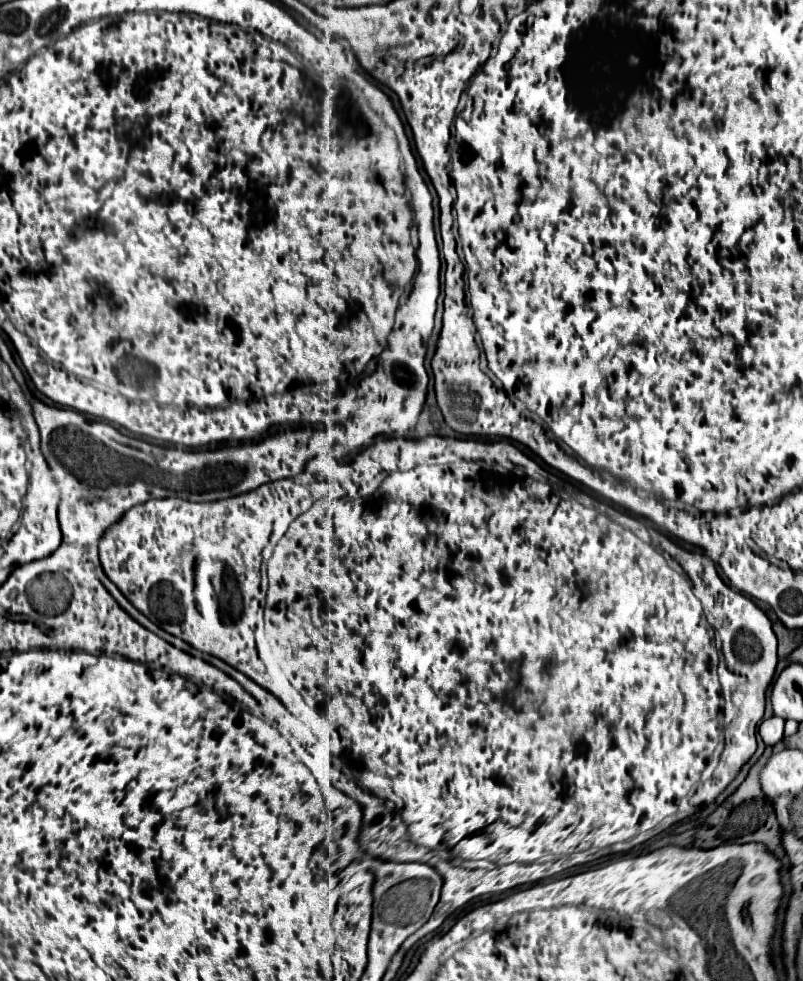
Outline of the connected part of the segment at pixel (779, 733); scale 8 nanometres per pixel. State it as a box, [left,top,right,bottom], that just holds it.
[760,716,784,746]

